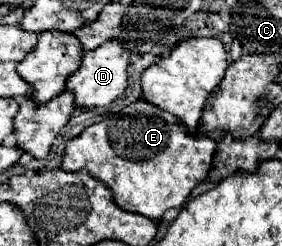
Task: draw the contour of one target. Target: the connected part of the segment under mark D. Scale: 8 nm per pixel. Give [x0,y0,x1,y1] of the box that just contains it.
[67,40,133,108]

